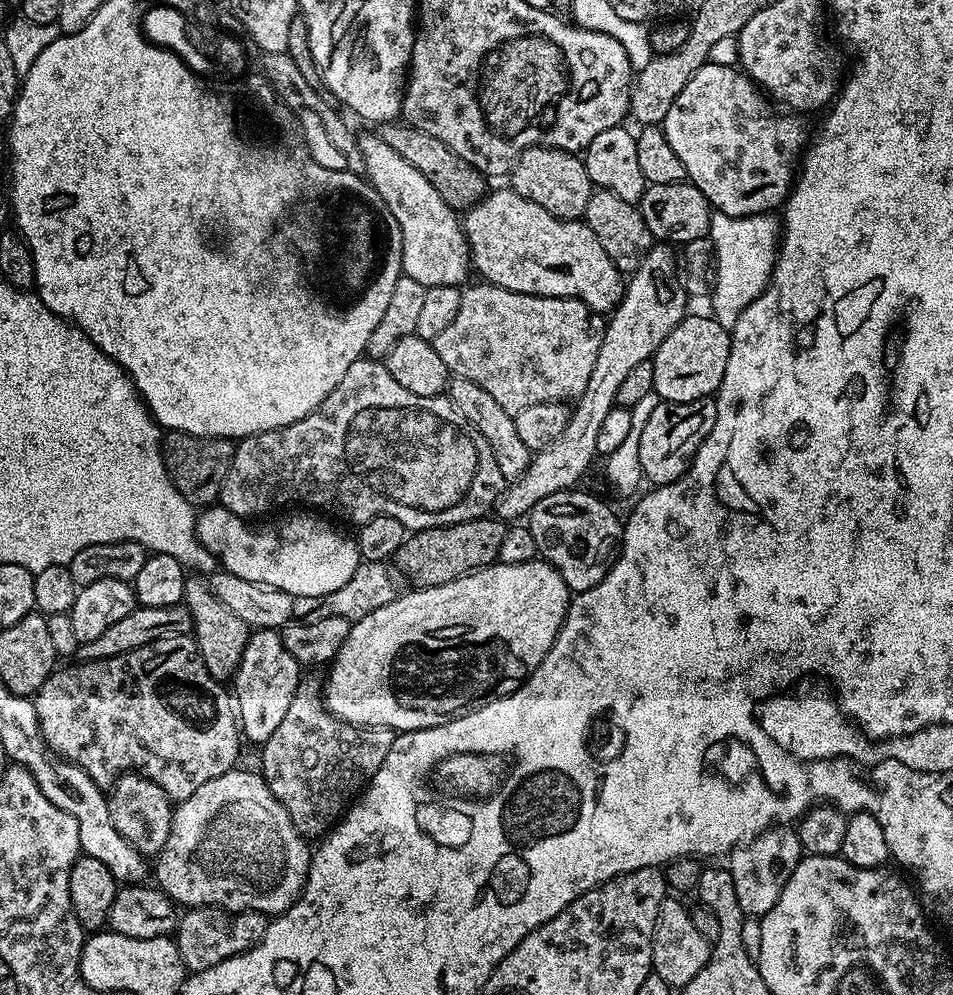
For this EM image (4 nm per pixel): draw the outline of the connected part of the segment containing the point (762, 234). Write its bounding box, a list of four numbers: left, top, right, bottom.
[710,211,782,329]

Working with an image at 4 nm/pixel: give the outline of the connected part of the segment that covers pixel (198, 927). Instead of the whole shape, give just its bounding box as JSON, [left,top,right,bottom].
[174,908,269,974]

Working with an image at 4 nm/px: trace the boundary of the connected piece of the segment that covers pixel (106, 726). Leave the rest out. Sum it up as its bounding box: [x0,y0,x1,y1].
[34,636,242,802]

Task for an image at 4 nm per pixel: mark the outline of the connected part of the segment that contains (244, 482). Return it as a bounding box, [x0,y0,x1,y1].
[218,358,506,530]

